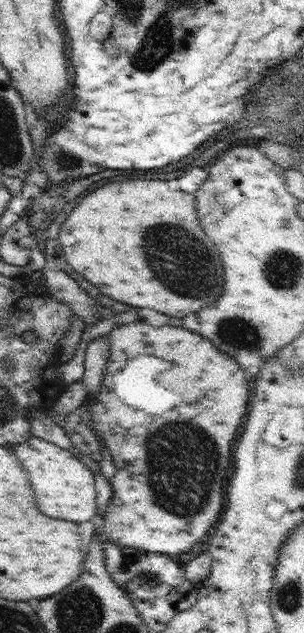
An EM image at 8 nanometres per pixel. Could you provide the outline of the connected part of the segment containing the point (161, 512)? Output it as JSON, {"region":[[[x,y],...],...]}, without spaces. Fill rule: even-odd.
{"region":[[[136,321],[116,325],[106,337],[110,343],[110,356],[106,360],[102,386],[94,402],[87,400],[96,433],[102,435],[116,465],[115,476],[111,479],[114,497],[108,505],[104,527],[98,531],[102,539],[110,535],[121,547],[128,545],[166,555],[186,553],[220,521],[223,513],[225,486],[230,477],[229,468],[232,468],[230,449],[236,433],[241,431],[248,399],[251,399],[246,373],[210,341],[180,327],[154,327]],[[144,355],[160,357],[168,365],[158,365],[162,373],[152,365],[150,375],[150,369],[136,365],[136,359],[142,359]]]}

